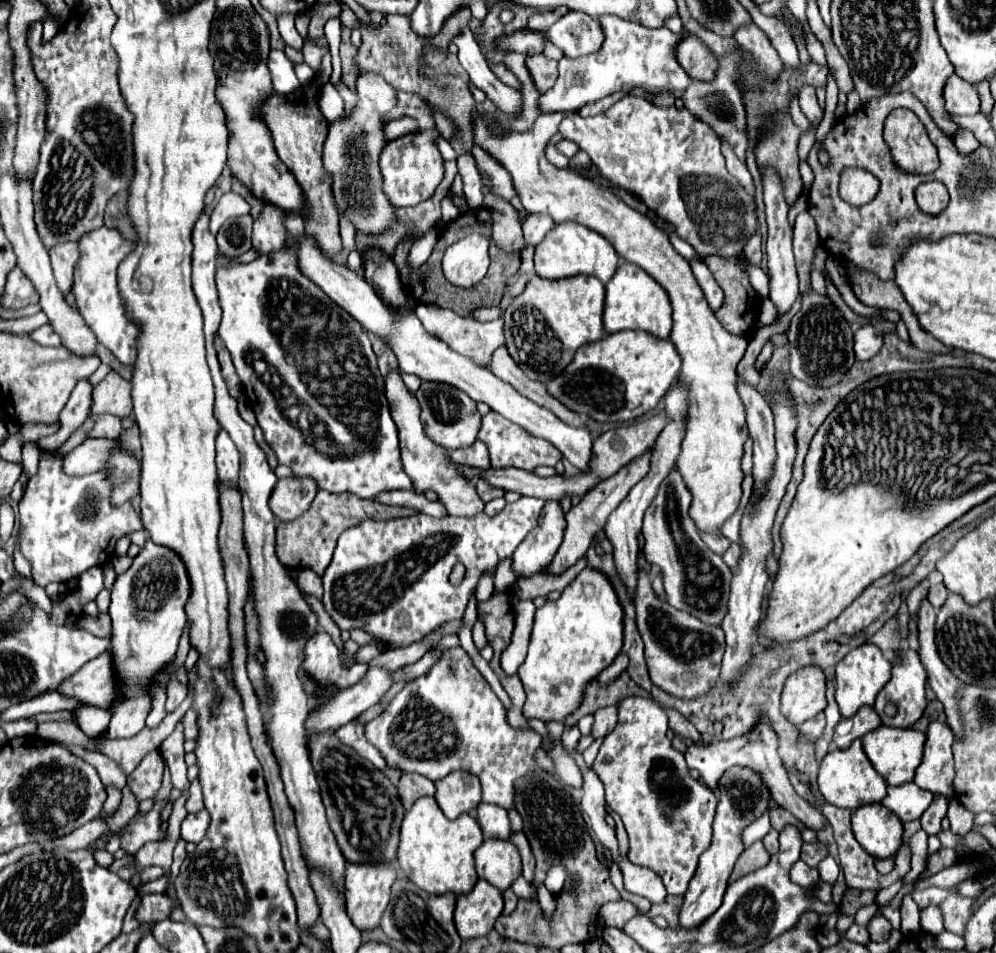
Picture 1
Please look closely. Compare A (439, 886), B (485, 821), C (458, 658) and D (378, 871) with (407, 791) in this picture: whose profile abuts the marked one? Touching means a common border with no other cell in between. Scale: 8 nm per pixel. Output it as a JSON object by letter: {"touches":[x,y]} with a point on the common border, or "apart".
{"A":{"touches":[418,799]},"B":"apart","C":{"touches":[421,775]},"D":"apart"}

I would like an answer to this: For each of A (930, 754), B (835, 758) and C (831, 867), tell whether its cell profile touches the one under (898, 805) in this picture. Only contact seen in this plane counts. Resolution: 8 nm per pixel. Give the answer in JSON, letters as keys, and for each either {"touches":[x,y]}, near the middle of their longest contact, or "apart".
{"A":{"touches":[923,788]},"B":{"touches":[885,794]},"C":"apart"}

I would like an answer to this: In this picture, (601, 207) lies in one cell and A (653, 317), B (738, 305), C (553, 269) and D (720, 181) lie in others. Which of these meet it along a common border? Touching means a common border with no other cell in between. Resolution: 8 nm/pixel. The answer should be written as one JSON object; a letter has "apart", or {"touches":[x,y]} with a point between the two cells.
{"A":{"touches":[661,285]},"B":{"touches":[726,329]},"C":{"touches":[593,231]},"D":{"touches":[560,122]}}

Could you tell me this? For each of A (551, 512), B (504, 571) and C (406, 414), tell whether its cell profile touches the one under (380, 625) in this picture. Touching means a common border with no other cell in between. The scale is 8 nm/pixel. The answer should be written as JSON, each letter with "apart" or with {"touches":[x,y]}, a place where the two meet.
{"A":{"touches":[531,530]},"B":{"touches":[499,563]},"C":{"touches":[464,516]}}

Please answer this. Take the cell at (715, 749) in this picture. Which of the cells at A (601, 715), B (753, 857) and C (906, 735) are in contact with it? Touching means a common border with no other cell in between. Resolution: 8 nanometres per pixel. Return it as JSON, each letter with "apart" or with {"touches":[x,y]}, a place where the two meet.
{"A":"apart","B":"apart","C":"apart"}

